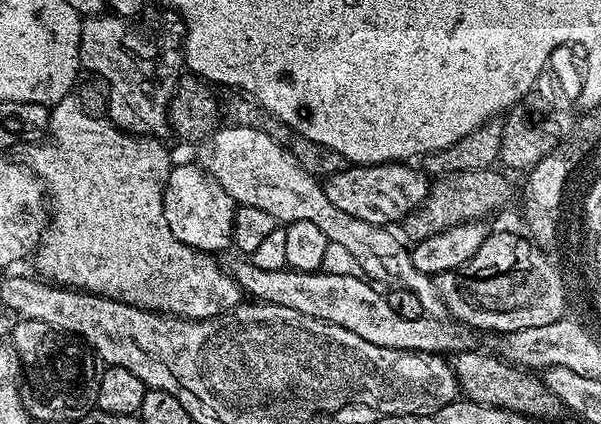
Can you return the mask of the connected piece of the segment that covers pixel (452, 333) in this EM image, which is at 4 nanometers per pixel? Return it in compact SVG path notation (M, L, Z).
M240 260L244 261L238 262L234 267L231 266L230 272L241 290L247 296L248 293L252 296L249 298L269 305L294 307L294 311L302 311L302 315L314 315L314 319L346 327L346 331L354 331L354 335L366 339L366 343L437 355L455 355L471 350L475 346L472 344L475 343L477 334L463 324L425 316L418 319L402 319L402 315L397 315L390 308L387 296L383 292L380 294L381 290L363 276L334 275L323 271L299 273L297 269L287 267L276 271L262 271L261 268L252 265L251 260Z

